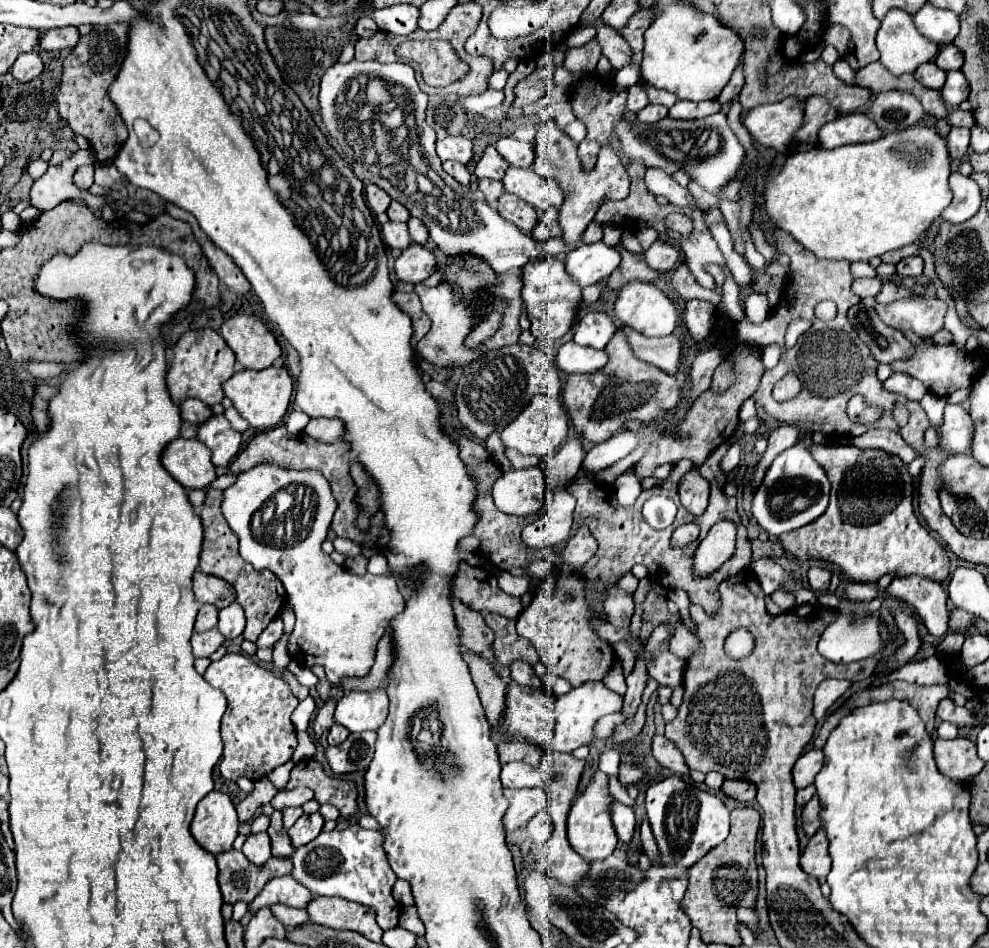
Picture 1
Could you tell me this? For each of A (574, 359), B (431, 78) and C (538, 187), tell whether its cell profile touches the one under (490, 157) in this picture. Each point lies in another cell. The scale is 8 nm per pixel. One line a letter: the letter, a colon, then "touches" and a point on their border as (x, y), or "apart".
A: apart
B: apart
C: touches (505, 172)

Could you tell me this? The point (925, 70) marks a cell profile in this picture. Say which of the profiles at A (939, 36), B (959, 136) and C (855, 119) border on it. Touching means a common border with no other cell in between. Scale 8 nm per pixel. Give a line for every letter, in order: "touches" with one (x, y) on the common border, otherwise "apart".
A: apart
B: apart
C: apart

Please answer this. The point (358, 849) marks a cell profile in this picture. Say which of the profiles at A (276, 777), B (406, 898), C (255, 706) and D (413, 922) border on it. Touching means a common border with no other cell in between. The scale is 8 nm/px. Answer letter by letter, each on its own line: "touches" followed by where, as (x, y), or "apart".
A: apart
B: touches (393, 895)
C: apart
D: touches (399, 916)

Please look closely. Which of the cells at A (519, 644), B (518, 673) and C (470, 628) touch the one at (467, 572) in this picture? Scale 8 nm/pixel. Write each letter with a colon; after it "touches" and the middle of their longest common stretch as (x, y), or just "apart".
A: touches (500, 614)
B: apart
C: touches (466, 604)

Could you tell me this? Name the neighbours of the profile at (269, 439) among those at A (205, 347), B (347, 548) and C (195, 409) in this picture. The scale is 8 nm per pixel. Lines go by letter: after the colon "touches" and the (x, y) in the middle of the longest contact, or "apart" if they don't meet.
A: apart
B: touches (349, 539)
C: apart

